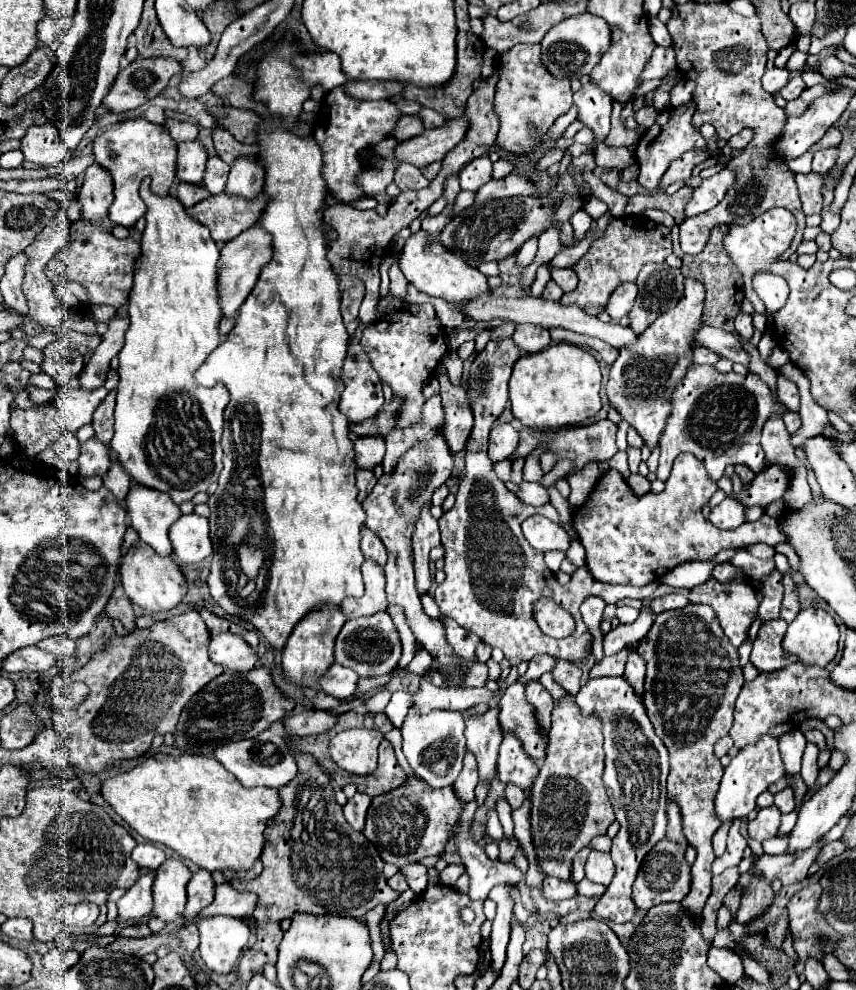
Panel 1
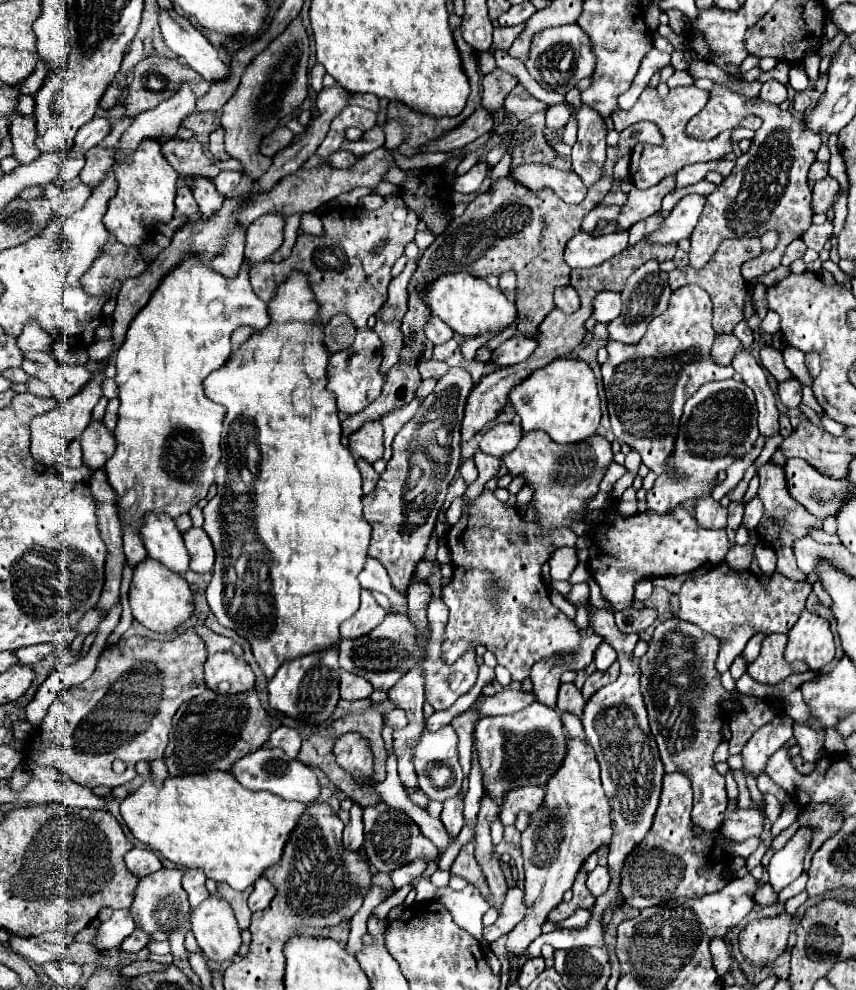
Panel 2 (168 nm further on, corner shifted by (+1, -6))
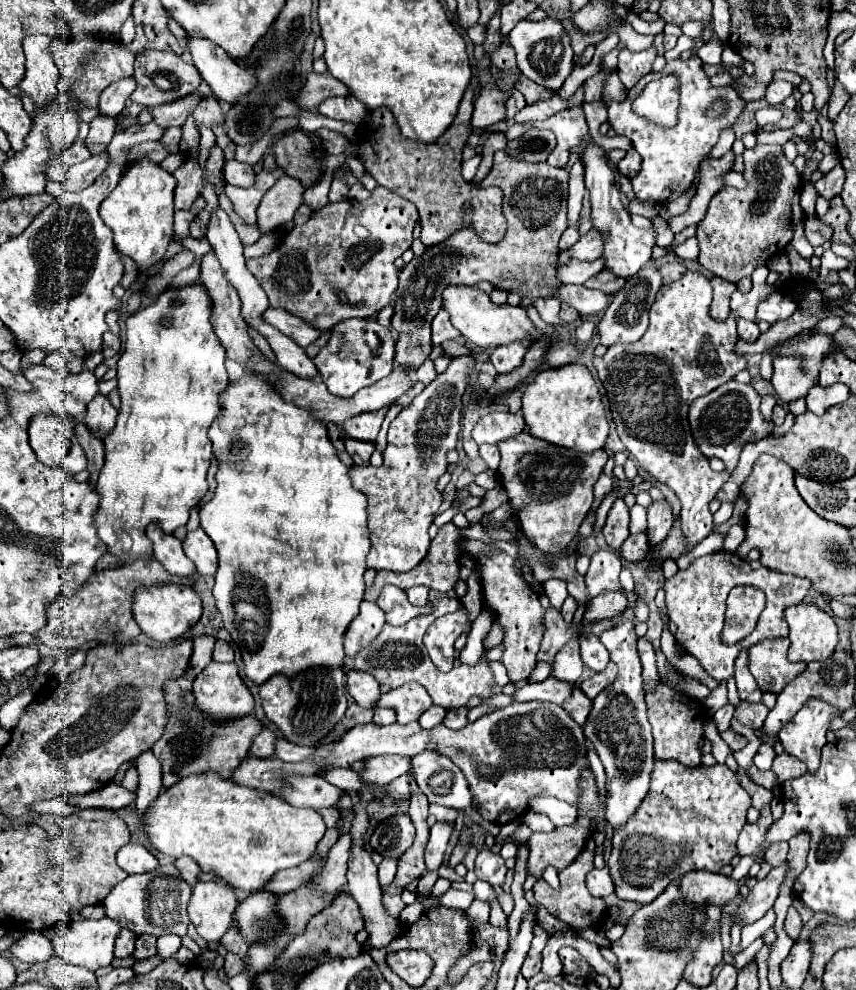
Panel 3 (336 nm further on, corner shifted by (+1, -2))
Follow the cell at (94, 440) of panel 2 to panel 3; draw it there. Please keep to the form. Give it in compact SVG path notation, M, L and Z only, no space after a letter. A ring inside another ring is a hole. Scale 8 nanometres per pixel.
M95 395L93 401L87 405L87 413L85 413L85 423L87 427L97 433L99 437L103 437L113 425L115 425L115 417L117 417L117 409L109 403L107 395Z

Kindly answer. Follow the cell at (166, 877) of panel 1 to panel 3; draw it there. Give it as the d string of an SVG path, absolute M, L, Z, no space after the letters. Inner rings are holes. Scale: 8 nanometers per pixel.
M159 865L151 873L129 875L121 883L117 883L111 893L101 901L105 917L119 921L119 927L131 929L135 935L165 935L177 933L185 935L189 917L187 917L187 903L191 897L191 887L179 877L175 865Z

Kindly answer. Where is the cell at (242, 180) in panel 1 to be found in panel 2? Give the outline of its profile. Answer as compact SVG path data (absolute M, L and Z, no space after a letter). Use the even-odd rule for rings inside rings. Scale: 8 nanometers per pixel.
M297 17L291 25L271 41L269 49L259 53L245 69L239 89L221 109L221 127L225 129L225 151L229 157L243 165L243 175L253 183L269 169L271 159L259 153L259 141L271 133L283 117L287 117L307 97L307 59L309 59L309 37L301 19Z

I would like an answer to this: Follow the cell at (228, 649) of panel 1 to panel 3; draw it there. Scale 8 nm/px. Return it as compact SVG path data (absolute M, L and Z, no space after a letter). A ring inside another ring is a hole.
M211 661L193 681L193 695L197 699L197 709L213 721L231 721L235 717L245 717L253 713L253 697L247 685L241 681L235 663Z

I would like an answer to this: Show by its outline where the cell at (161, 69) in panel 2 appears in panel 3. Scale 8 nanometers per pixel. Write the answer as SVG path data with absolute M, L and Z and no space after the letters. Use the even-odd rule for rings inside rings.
M143 51L143 53L139 53L135 59L135 79L139 85L131 93L131 101L145 105L149 109L181 99L181 97L193 93L197 89L197 85L201 83L199 71L193 65L185 63L173 51Z

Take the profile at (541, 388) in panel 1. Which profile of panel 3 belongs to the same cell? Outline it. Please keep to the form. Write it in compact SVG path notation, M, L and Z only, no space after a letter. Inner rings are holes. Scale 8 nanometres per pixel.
M577 363L539 371L523 393L523 417L531 435L579 453L603 449L609 435L609 423L605 419L605 409L595 379L585 365Z

